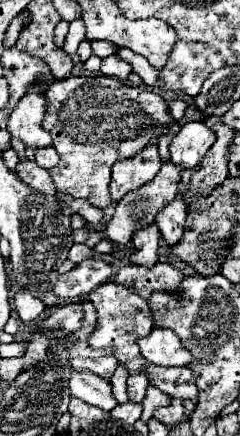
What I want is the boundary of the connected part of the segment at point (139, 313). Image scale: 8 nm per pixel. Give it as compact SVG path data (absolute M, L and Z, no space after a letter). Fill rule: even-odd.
M115 282L101 284L99 288L95 288L89 294L89 298L95 304L97 316L99 316L99 324L89 338L89 346L93 346L93 348L113 348L115 350L115 358L129 370L129 378L127 378L129 400L141 402L145 398L145 390L147 390L149 382L147 382L147 376L143 374L145 358L139 354L137 338L147 336L153 328L153 316L151 316L151 308L147 304L147 300L139 298L139 294L127 290L125 286L119 286Z

